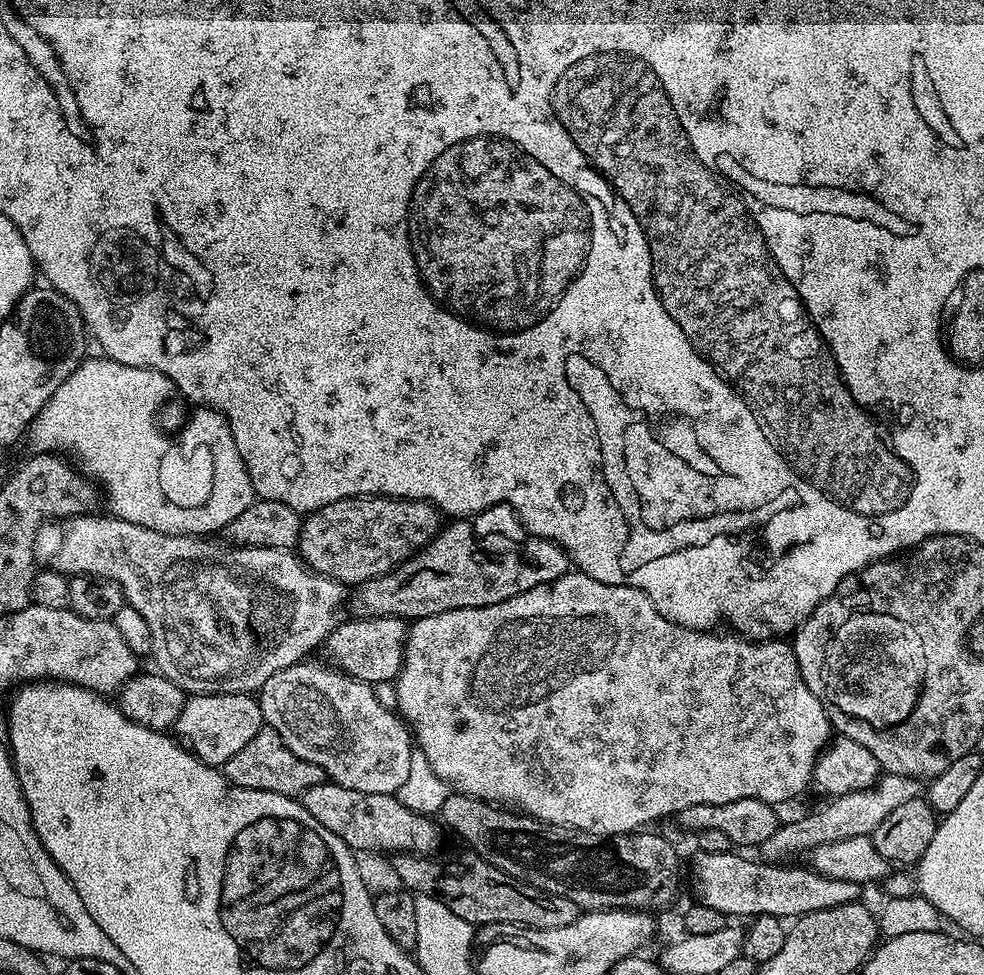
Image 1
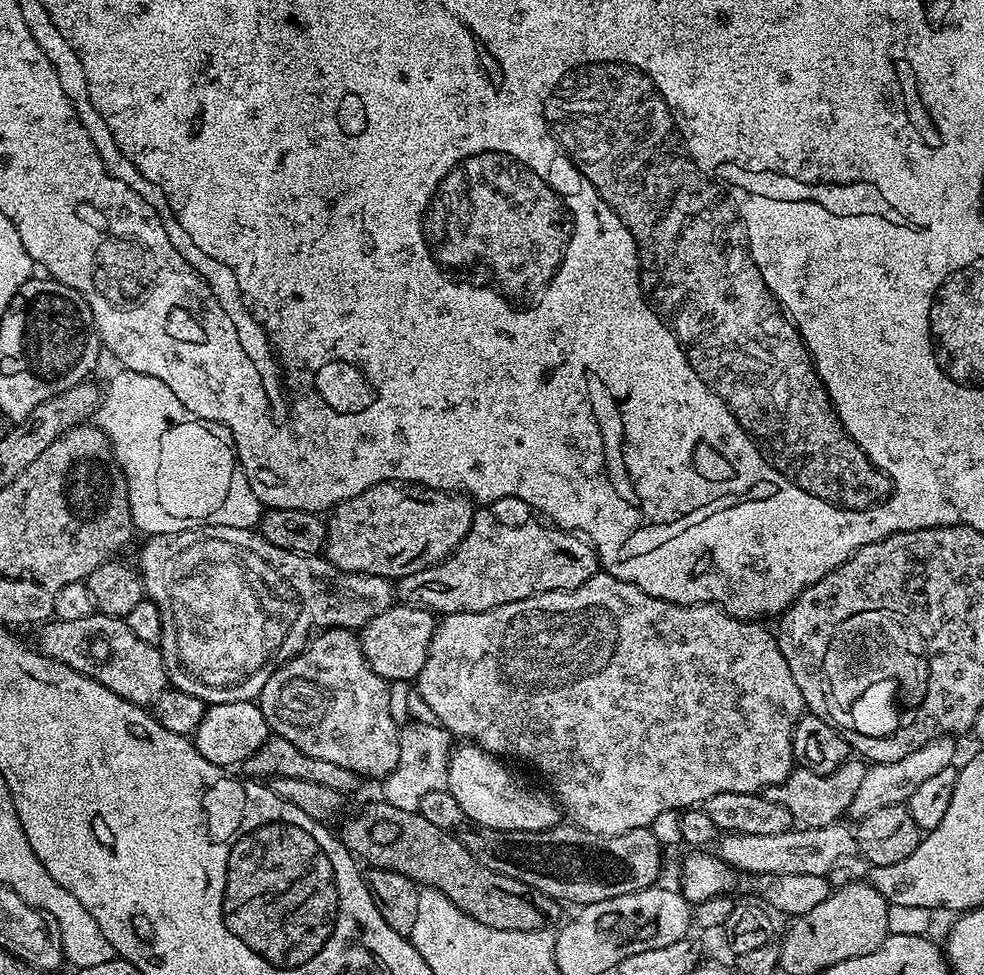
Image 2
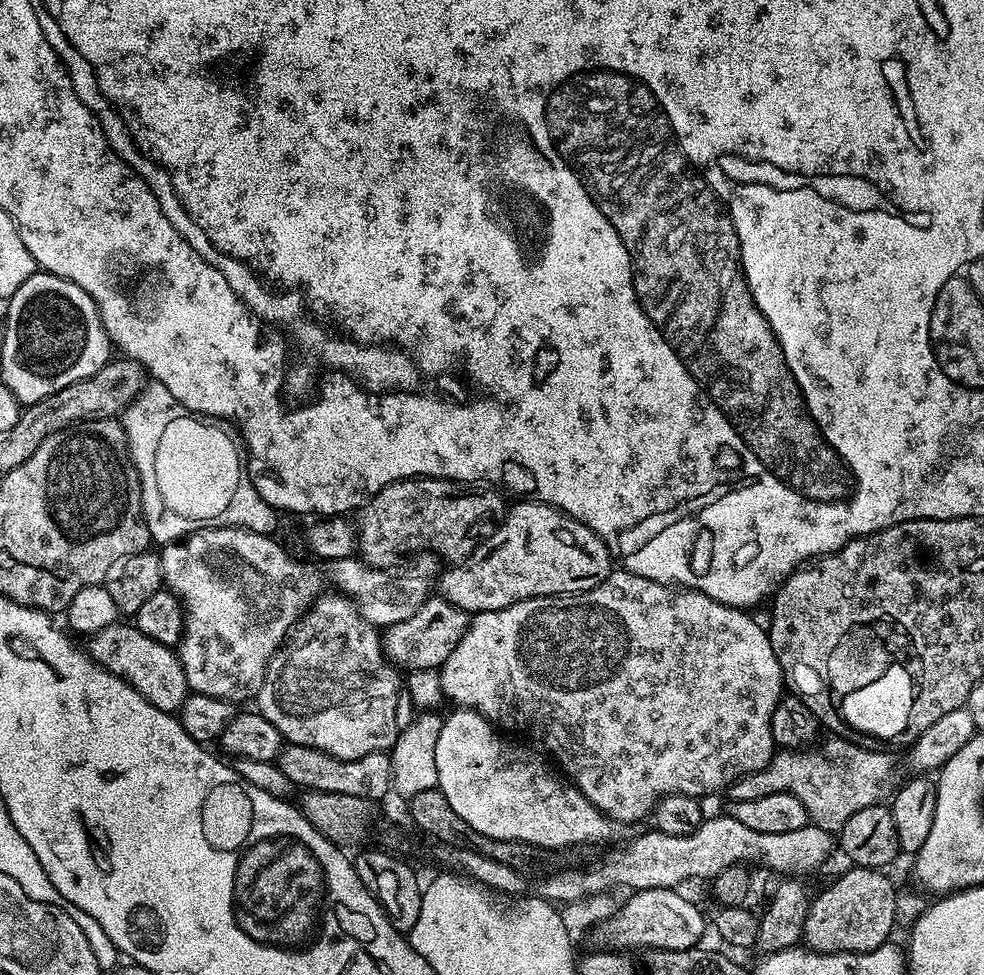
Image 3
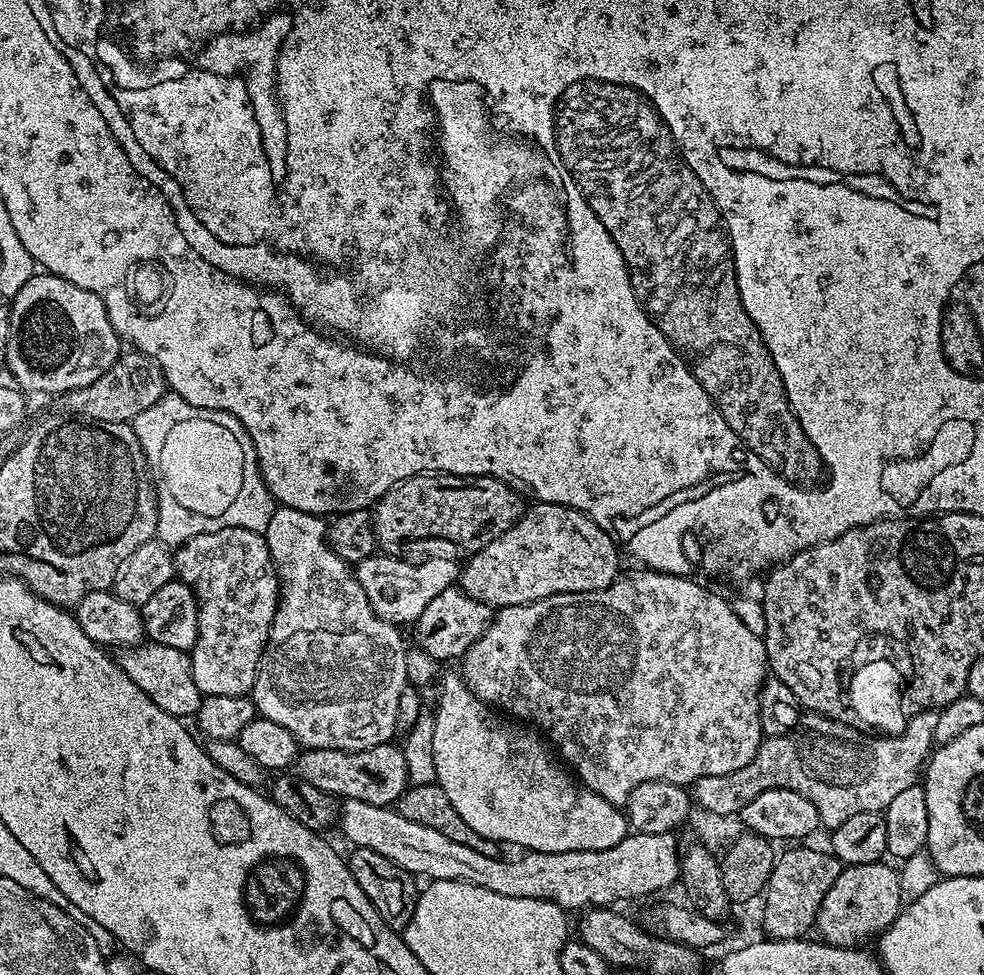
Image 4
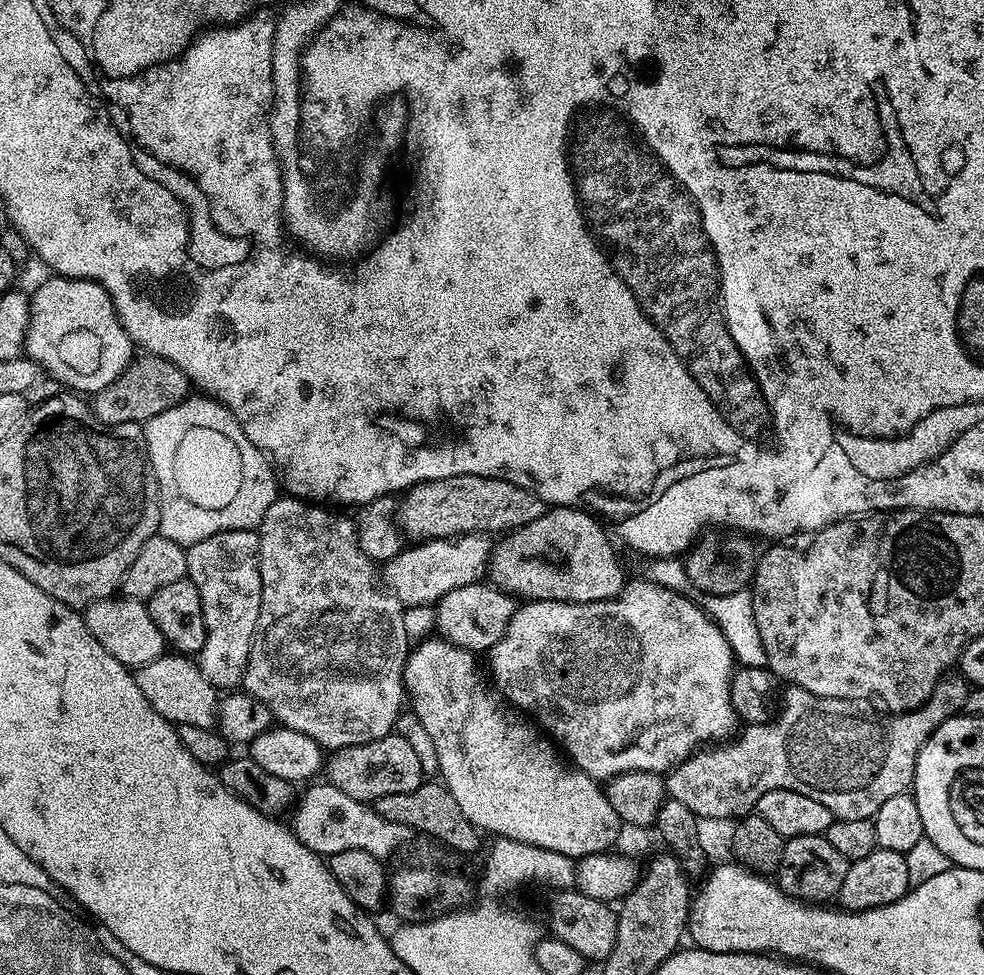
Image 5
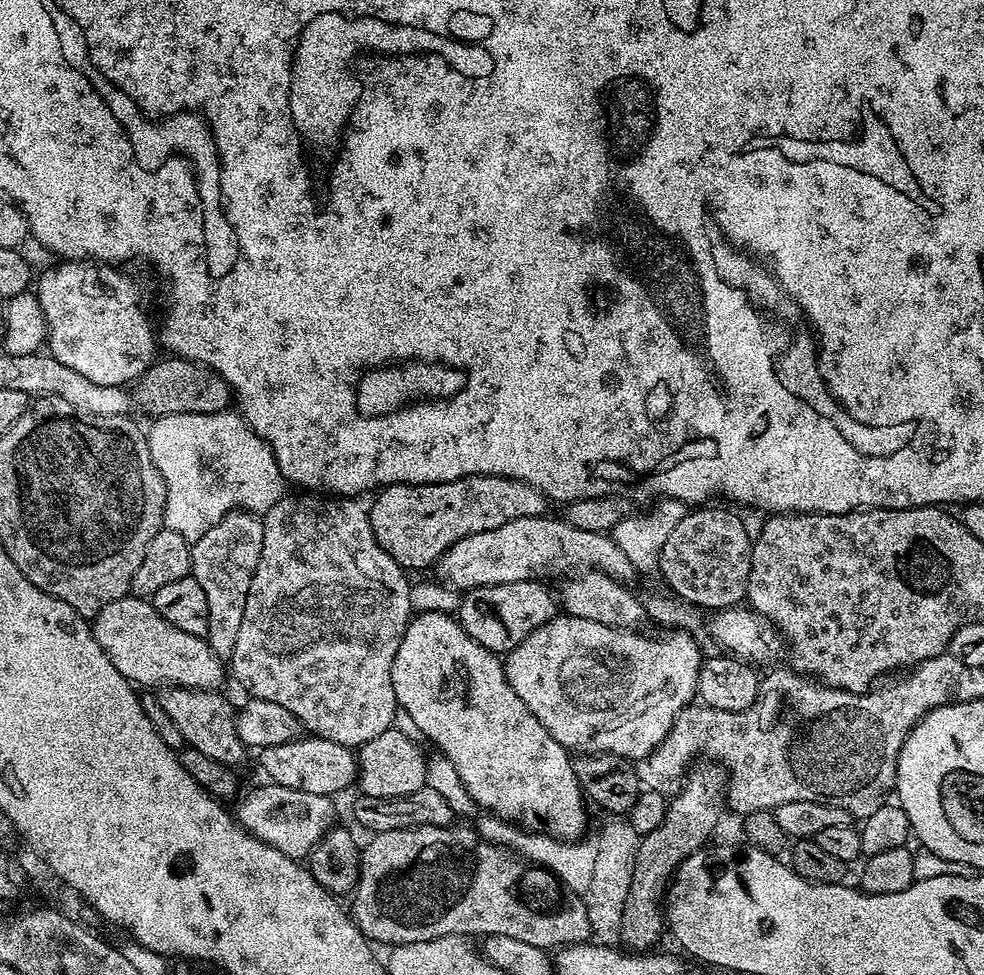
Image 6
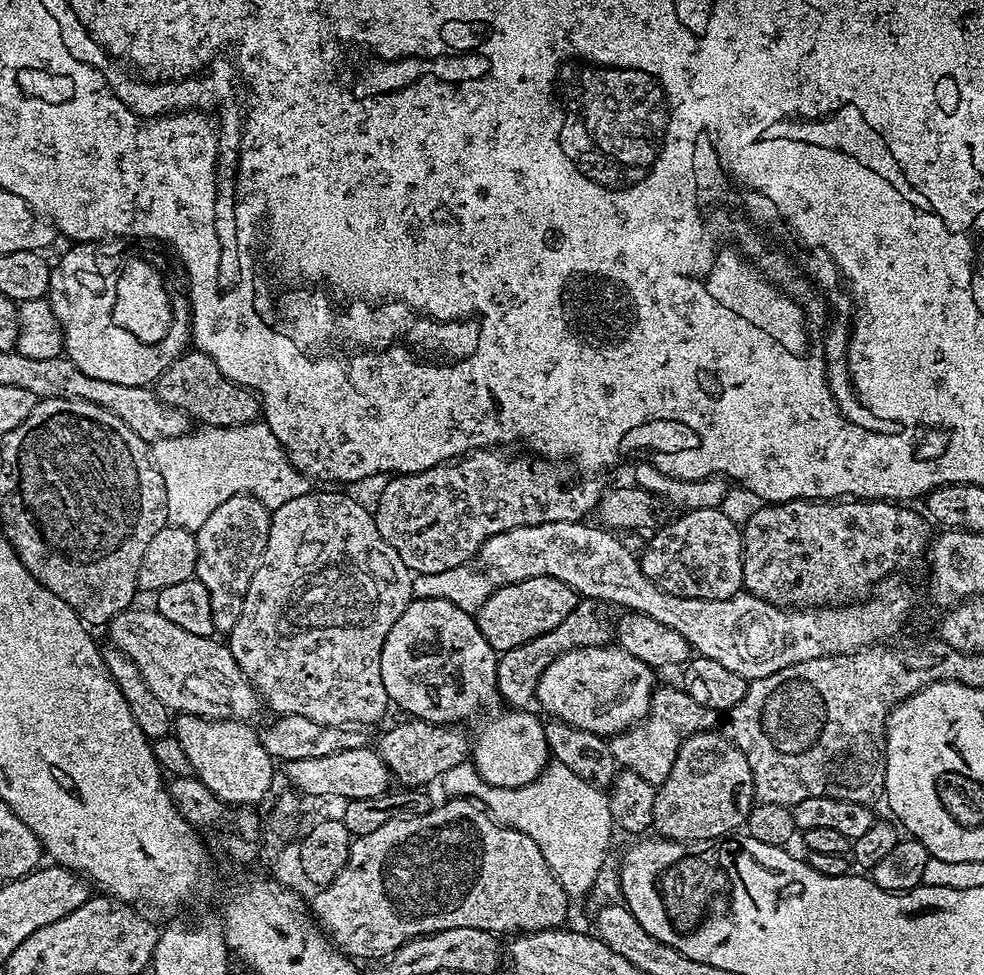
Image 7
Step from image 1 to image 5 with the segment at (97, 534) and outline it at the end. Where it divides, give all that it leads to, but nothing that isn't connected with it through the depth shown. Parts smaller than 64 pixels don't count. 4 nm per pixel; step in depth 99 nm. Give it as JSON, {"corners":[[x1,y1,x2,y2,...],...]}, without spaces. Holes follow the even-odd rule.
{"corners":[[252,530,219,532,187,549,187,579,198,586,202,614,206,622,206,642,198,653,202,674,218,690,232,690,243,685,258,610,262,606,260,573,260,538],[471,532,465,536,453,536,447,540,425,540,405,547,394,558,383,561,382,584,401,605,413,608,423,604,435,605,450,590,458,586,470,586,485,575,492,558,493,541,487,535]]}

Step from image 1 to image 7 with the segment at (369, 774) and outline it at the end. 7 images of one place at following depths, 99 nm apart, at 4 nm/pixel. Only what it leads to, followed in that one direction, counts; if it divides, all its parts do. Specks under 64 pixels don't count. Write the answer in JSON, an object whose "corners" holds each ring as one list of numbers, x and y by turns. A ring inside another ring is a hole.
{"corners":[[310,490,286,506,271,509,272,521,270,534,266,538,266,550,258,562,258,570,254,570,254,578,250,578,250,590,246,590,246,598,242,602,242,614,238,622,234,622,234,630,227,633,226,643,234,654,234,662,248,679,249,685,257,697,260,696,273,708,273,713,302,714,302,718,311,718,319,724,330,726,372,726,375,720,384,716,384,711,390,708,386,694,386,686,382,682,382,646,386,642,386,634,390,634,390,626,398,622,402,610,414,599,412,595,413,572,398,558,398,550,378,534,375,515,368,512,352,496,343,496,340,492,316,492]]}

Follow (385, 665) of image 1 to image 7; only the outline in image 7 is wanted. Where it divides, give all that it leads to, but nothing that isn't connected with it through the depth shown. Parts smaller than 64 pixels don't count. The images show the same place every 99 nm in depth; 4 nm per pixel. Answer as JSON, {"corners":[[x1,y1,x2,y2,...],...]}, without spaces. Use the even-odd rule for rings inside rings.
{"corners":[[526,578,515,582,504,582,493,587,492,592,475,612,476,625,482,630,482,638,490,642,497,654,522,646,534,637,554,630,576,608,576,591,558,578]]}

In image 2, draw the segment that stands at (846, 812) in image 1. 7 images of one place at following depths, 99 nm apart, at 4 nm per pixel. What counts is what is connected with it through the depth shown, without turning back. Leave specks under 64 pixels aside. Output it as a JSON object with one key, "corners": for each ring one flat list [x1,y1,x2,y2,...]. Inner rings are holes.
{"corners":[[940,736,937,740,928,742,926,746,914,750,914,754,898,758,898,762,872,764,864,773,862,786,858,786,858,794,854,794,854,802,850,802,847,815,853,816,853,821,859,822,862,818,866,818,866,814,875,814,877,810,882,810,882,806,907,805,910,794,914,794,914,790,918,790,922,782,926,782,942,770,953,767,956,742,951,736]]}

